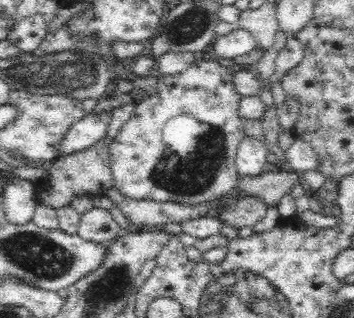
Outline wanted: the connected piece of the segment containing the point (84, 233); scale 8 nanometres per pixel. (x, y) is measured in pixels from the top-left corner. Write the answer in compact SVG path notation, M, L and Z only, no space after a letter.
M94 207L81 213L77 234L84 241L106 245L122 235L123 231L108 210Z

